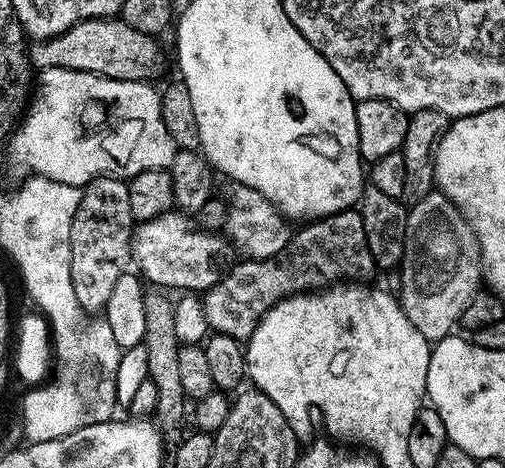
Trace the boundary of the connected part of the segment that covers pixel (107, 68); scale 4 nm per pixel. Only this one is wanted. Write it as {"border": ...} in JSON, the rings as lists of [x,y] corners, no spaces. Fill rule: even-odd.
{"border":[[[119,18],[80,20],[61,36],[35,41],[27,49],[27,54],[31,67],[36,70],[69,68],[111,80],[152,82],[164,64],[164,56],[156,43],[157,37],[142,34],[134,30],[134,26],[126,26],[126,22]]]}

